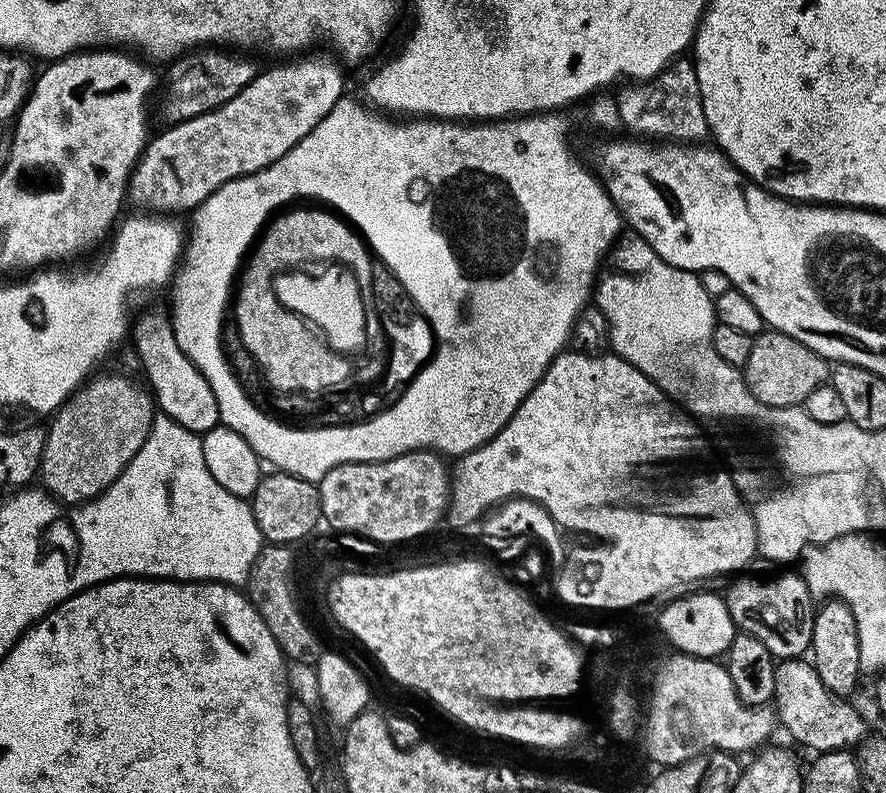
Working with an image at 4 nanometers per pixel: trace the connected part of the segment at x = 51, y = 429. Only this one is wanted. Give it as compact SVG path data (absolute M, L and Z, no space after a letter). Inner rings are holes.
M96 374L80 385L51 417L52 425L47 425L44 449L40 455L39 483L49 496L61 505L79 506L95 500L112 484L117 483L124 468L142 450L142 442L152 429L154 419L154 397L147 387L139 388L124 376L100 376Z

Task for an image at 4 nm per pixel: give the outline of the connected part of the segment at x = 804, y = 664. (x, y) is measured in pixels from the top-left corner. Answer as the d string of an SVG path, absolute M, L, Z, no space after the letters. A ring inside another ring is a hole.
M804 658L781 660L774 674L774 708L779 723L800 744L815 750L842 751L855 749L865 739L864 720L847 699L841 698L822 686L818 670Z

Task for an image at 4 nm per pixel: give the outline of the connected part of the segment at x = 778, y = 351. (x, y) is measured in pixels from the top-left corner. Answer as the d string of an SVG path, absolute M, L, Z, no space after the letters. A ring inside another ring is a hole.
M763 330L752 336L750 358L746 358L742 371L750 394L767 408L799 408L813 390L830 380L829 361L810 350L810 346L802 346L798 338L775 330Z

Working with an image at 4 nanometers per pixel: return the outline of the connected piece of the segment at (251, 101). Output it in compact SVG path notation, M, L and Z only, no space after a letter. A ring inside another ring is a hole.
M303 56L289 59L292 60L289 64L280 64L277 68L270 69L269 72L261 71L252 83L246 85L236 97L231 98L225 105L218 106L217 109L210 110L201 116L192 117L189 120L165 127L165 132L160 132L157 136L155 133L149 139L143 154L140 155L140 161L137 162L132 176L128 179L127 199L131 203L133 200L140 207L137 209L147 210L152 214L180 214L176 212L184 211L187 213L189 210L195 210L206 197L217 192L226 182L236 180L240 176L249 176L255 172L261 172L266 166L270 166L275 160L282 158L282 154L286 154L291 148L298 146L298 142L302 142L302 138L306 138L306 134L310 134L310 130L314 130L314 126L318 126L318 122L322 122L322 118L326 118L326 114L330 114L330 110L334 110L334 106L345 95L344 76L340 73L341 65L335 59L332 61L328 56Z

